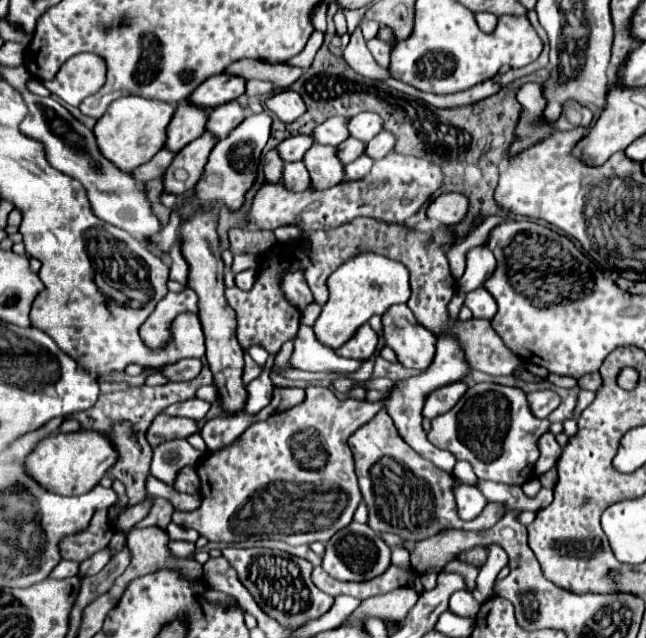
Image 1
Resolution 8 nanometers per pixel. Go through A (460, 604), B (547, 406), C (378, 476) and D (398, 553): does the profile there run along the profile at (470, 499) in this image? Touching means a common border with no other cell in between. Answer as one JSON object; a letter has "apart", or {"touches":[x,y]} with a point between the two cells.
{"A":"apart","B":"apart","C":{"touches":[457,509]},"D":"apart"}

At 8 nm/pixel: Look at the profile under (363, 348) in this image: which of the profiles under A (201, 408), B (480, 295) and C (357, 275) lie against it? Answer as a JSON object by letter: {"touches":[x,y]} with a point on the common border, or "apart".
{"A":"apart","B":"apart","C":{"touches":[352,336]}}

